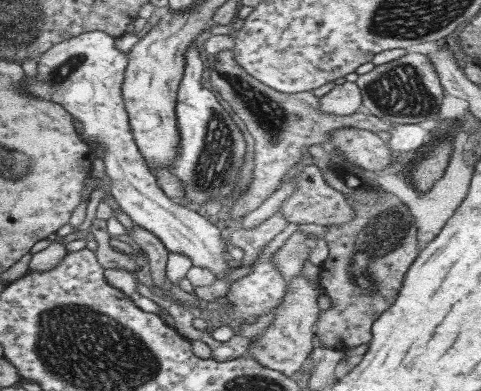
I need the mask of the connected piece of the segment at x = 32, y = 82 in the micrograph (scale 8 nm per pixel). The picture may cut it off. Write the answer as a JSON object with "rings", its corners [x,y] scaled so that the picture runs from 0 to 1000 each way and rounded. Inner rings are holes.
{"rings":[[[189,79],[179,84],[164,84],[160,92],[143,95],[127,107],[121,107],[114,115],[106,115],[91,136],[85,136],[81,148],[75,153],[75,179],[71,192],[50,192],[46,199],[44,220],[50,235],[58,235],[58,240],[75,243],[75,251],[89,251],[91,256],[104,256],[106,261],[116,261],[125,266],[156,307],[162,307],[168,315],[168,340],[166,350],[183,366],[183,376],[189,381],[191,373],[185,371],[185,363],[200,363],[208,379],[212,379],[212,396],[208,407],[214,414],[214,430],[218,440],[218,460],[229,465],[229,501],[235,504],[235,512],[243,517],[243,527],[256,545],[260,545],[272,568],[279,570],[283,578],[306,588],[306,593],[314,593],[320,604],[335,619],[337,629],[343,634],[347,645],[360,645],[360,650],[376,650],[376,655],[389,655],[393,665],[397,665],[397,675],[401,680],[416,680],[428,688],[435,688],[435,696],[443,701],[447,716],[462,714],[472,708],[474,701],[474,680],[468,678],[466,665],[472,665],[476,657],[470,642],[470,619],[457,609],[457,583],[441,578],[435,560],[410,547],[405,540],[397,540],[389,535],[389,529],[378,529],[376,524],[358,517],[337,488],[326,478],[326,468],[322,468],[322,450],[318,450],[316,440],[304,427],[304,414],[299,404],[293,399],[281,361],[277,358],[274,343],[270,338],[270,322],[266,320],[266,294],[258,279],[258,261],[252,246],[252,217],[254,205],[258,197],[258,174],[262,171],[262,153],[264,153],[264,133],[252,133],[249,128],[241,125],[241,115],[237,107],[235,95],[210,82]]]}

